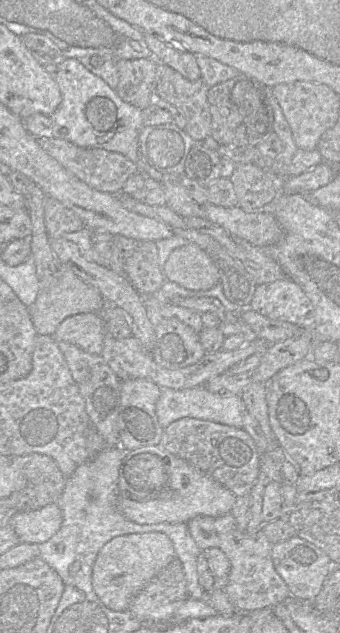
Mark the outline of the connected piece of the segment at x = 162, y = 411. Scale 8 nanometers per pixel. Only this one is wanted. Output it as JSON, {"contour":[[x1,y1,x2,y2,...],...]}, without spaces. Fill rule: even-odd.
{"contour":[[204,385,181,390,161,388,160,397,156,403,156,414,160,425,164,429,172,422,184,417,208,420,242,428,245,411,247,409,240,395,222,396,210,392]]}

